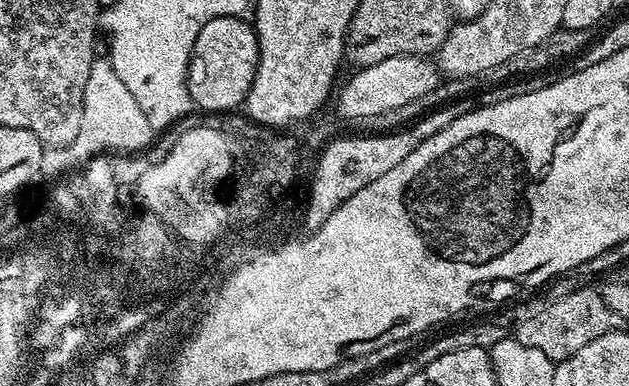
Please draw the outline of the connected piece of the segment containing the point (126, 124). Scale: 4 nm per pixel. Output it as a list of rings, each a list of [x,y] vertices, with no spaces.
[[[97,57],[92,60],[90,81],[86,81],[86,97],[82,105],[82,129],[78,129],[78,137],[69,147],[59,148],[60,159],[49,158],[47,170],[68,173],[97,156],[108,151],[116,153],[140,153],[153,142],[154,129],[150,121],[146,121],[146,113],[138,109],[138,101],[130,97],[130,89],[122,85],[118,73],[114,73],[111,62],[107,58]]]

